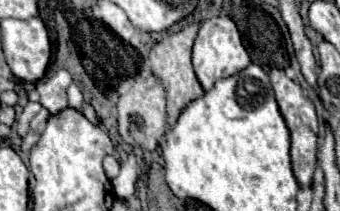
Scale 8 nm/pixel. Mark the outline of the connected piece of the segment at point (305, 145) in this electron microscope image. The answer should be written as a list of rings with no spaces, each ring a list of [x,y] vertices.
[[[272,70],[270,72],[270,82],[276,94],[276,102],[280,108],[280,114],[286,120],[286,126],[290,130],[292,146],[290,146],[290,156],[292,156],[292,170],[300,186],[312,186],[314,182],[314,172],[316,172],[316,138],[318,138],[318,116],[314,110],[314,104],[302,94],[300,84],[290,80],[282,70]]]

